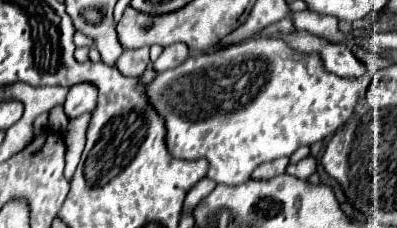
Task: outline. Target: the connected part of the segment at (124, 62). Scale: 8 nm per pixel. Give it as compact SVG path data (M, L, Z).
M140 47L140 49L124 49L124 53L118 57L116 67L120 73L124 73L126 77L138 77L144 73L146 65L148 65L148 51L150 47Z

